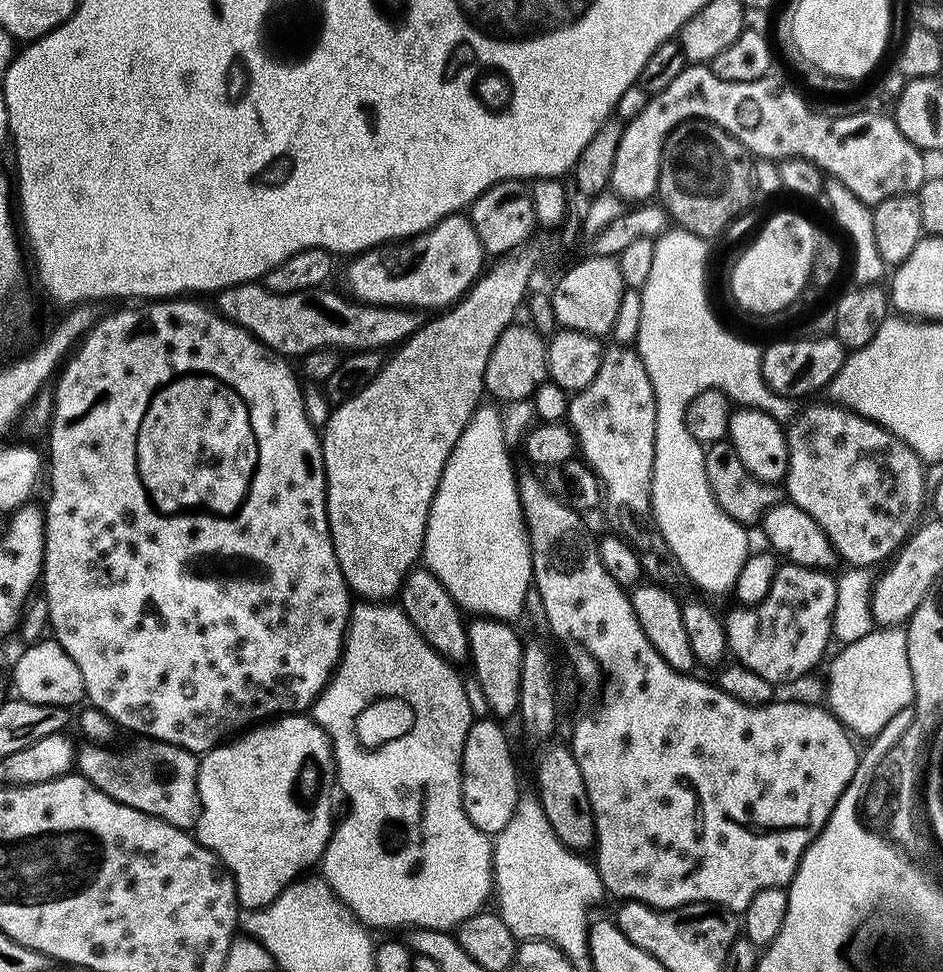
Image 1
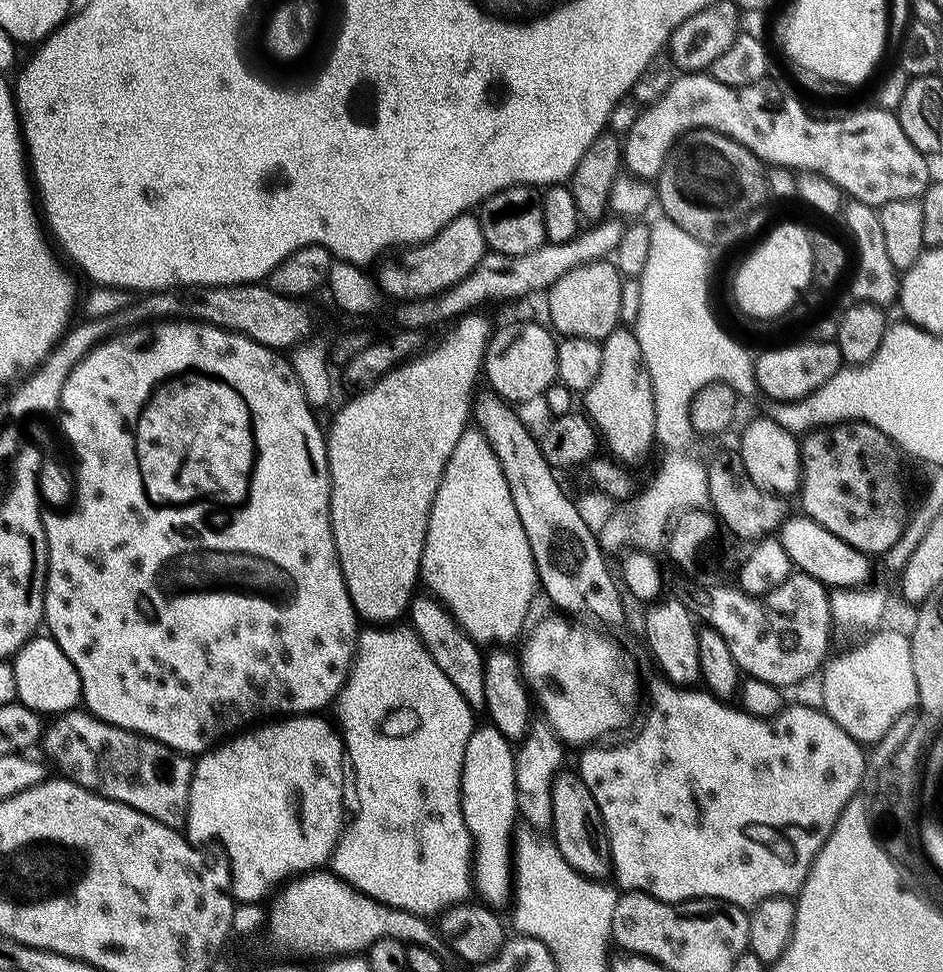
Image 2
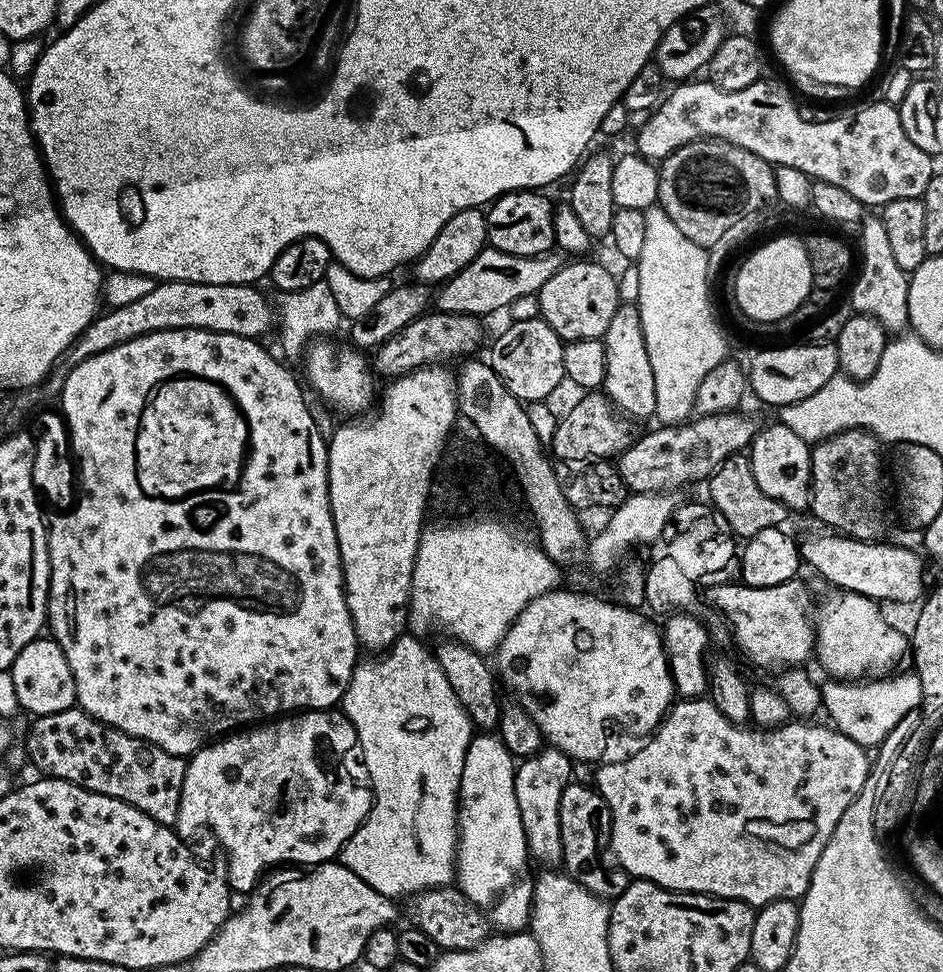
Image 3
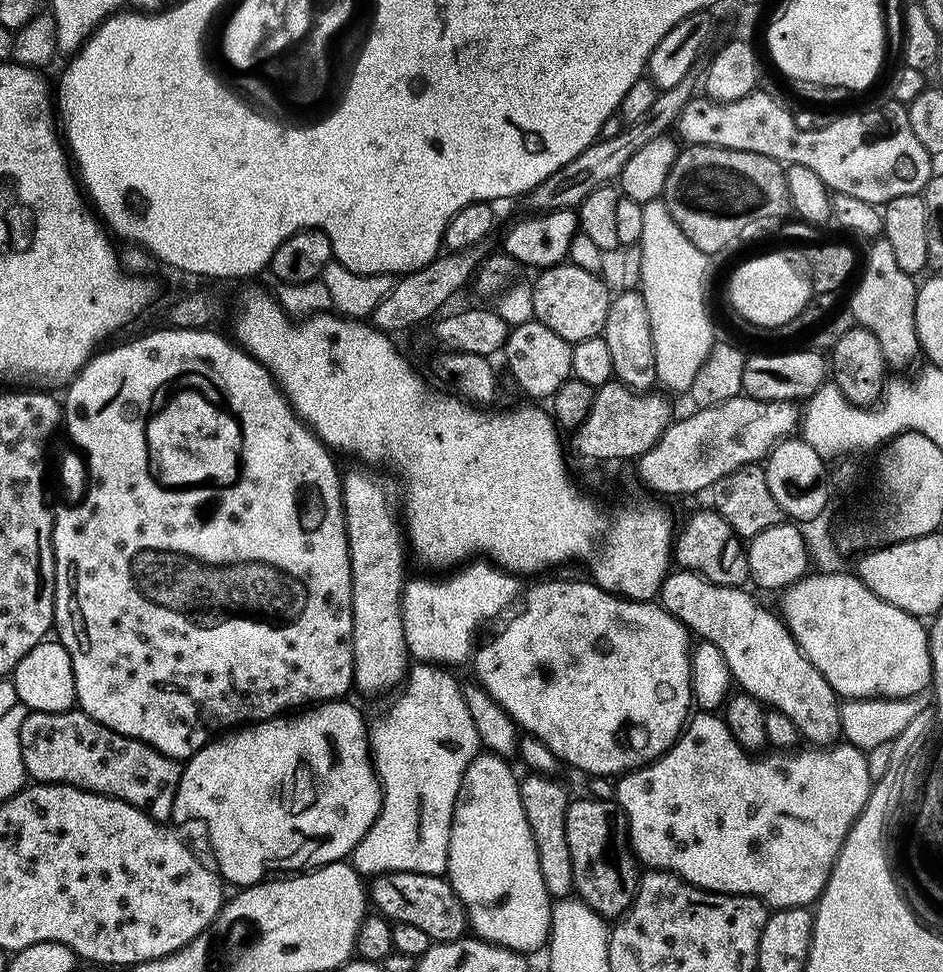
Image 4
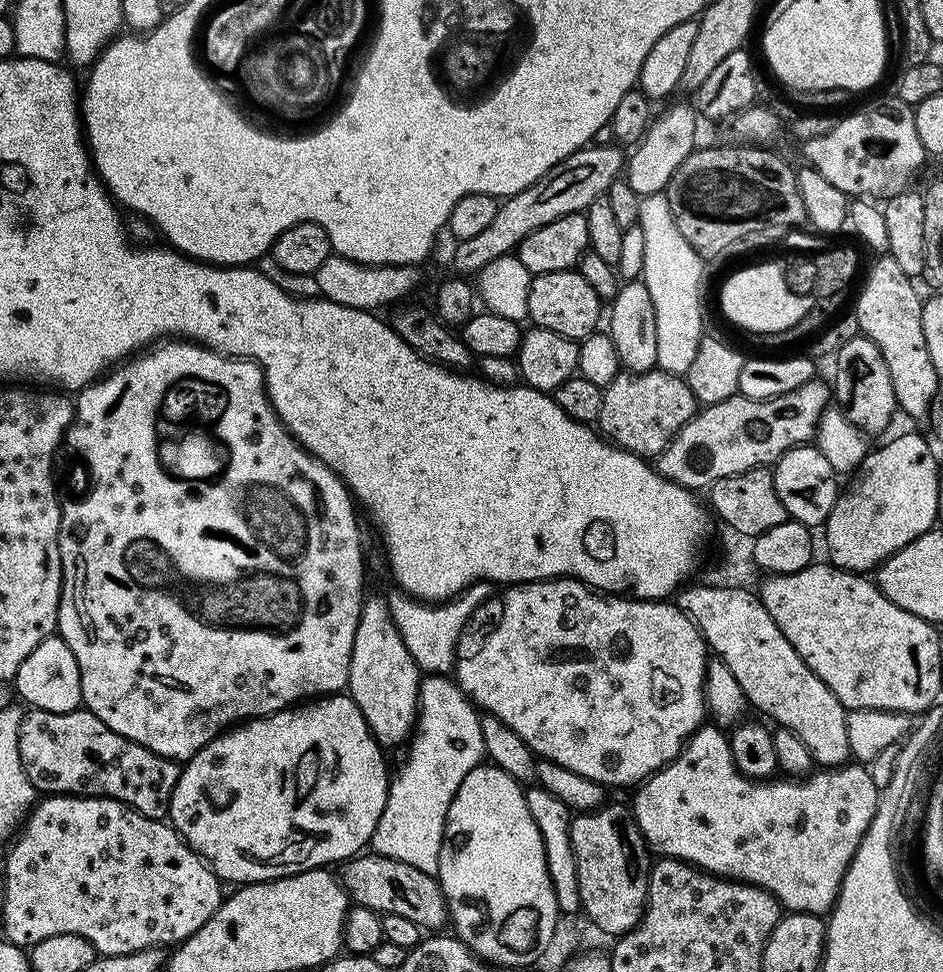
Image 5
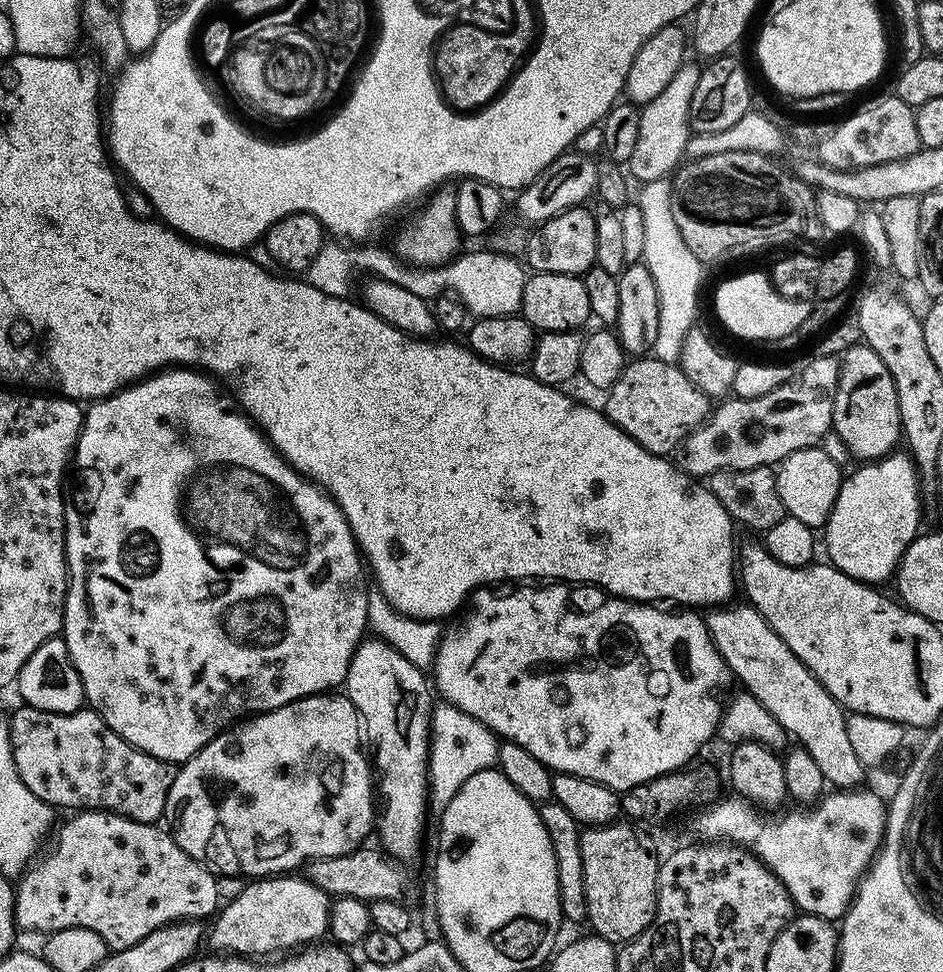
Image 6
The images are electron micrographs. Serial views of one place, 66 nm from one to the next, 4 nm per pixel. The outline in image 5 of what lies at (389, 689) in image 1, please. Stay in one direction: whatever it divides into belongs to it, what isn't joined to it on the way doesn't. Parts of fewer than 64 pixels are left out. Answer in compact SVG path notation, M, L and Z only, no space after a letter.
M428 674L423 677L420 686L420 707L418 709L418 727L415 729L414 735L411 737L412 749L408 752L408 761L401 766L400 769L395 769L394 775L391 777L388 785L388 801L384 807L384 813L382 818L378 822L378 826L374 830L372 835L372 842L370 845L371 851L378 856L385 856L388 859L394 859L398 862L408 863L412 867L416 867L420 871L426 873L435 873L436 867L438 866L438 858L440 857L440 847L444 841L443 831L436 830L436 832L412 832L412 824L428 824L432 820L432 816L428 812L433 812L437 818L443 818L448 815L448 807L450 802L454 798L454 794L458 790L458 786L462 782L462 778L466 778L466 774L470 774L470 770L479 768L482 761L485 759L486 753L483 744L482 726L480 725L481 713L478 711L475 704L464 695L464 691L460 688L460 685L456 683L455 679L449 678L444 674Z

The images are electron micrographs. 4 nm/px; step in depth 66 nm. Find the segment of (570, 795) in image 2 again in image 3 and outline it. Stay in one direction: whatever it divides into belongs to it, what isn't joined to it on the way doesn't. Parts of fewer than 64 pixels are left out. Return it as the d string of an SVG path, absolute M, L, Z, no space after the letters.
M570 782L562 790L562 803L558 809L558 823L562 829L562 868L574 882L581 884L590 894L611 902L626 890L630 879L628 871L620 865L612 849L612 815L610 806L595 787Z

